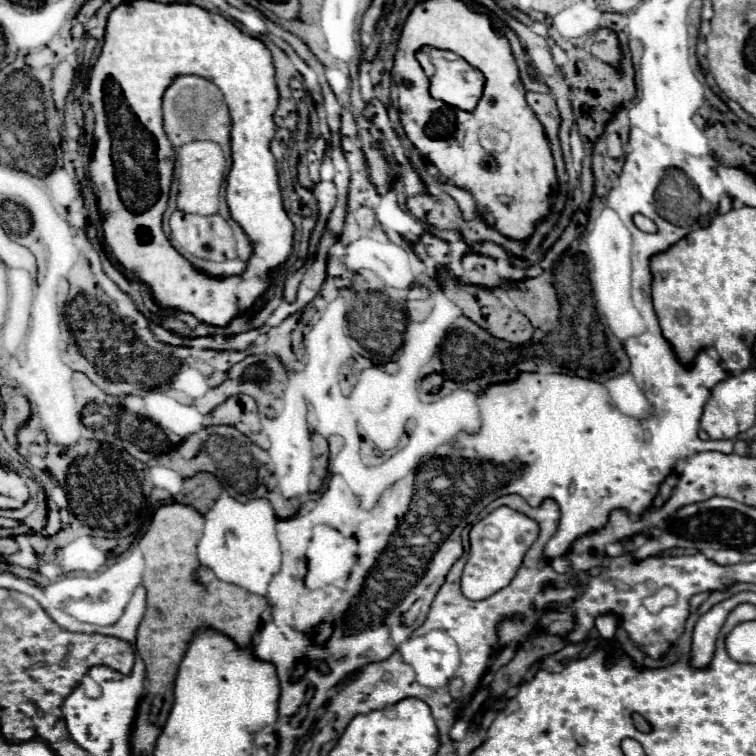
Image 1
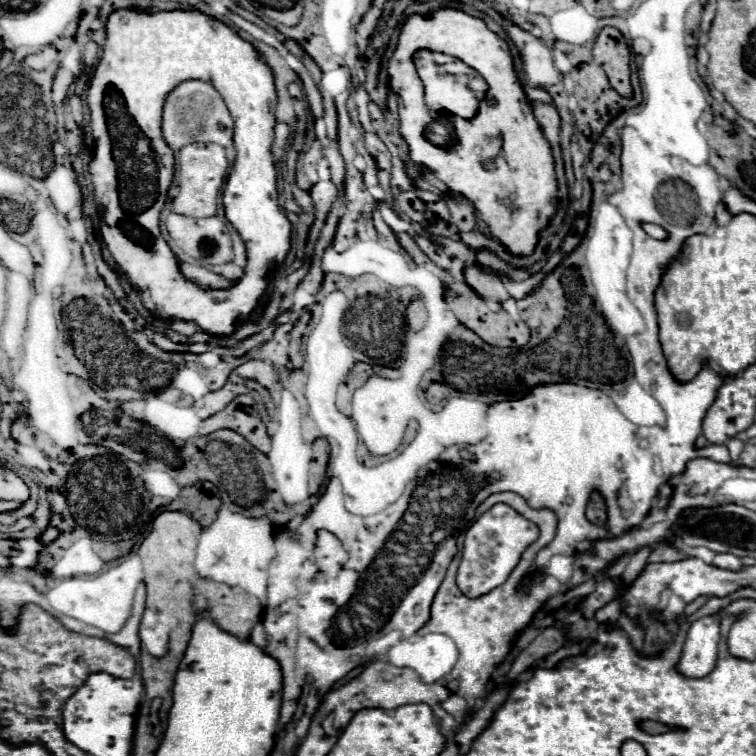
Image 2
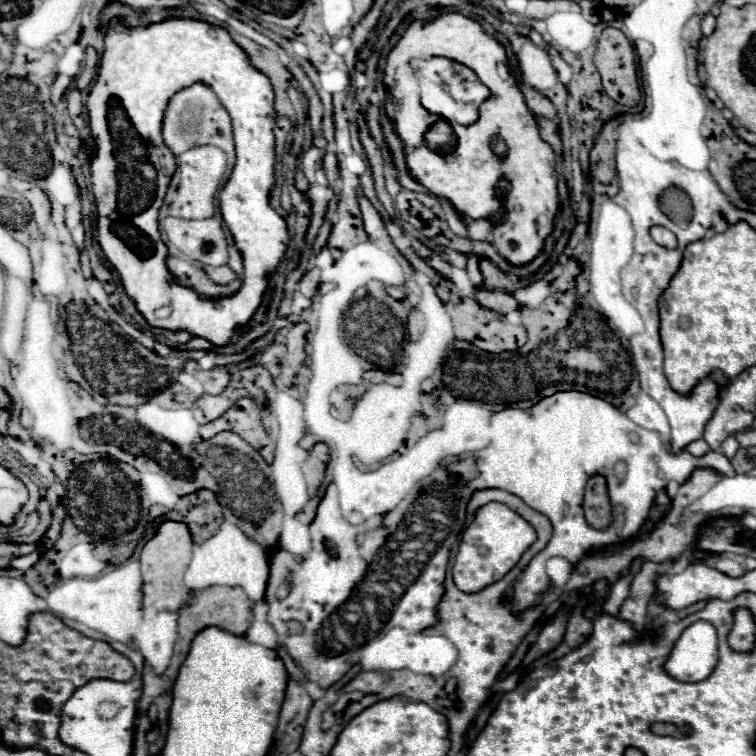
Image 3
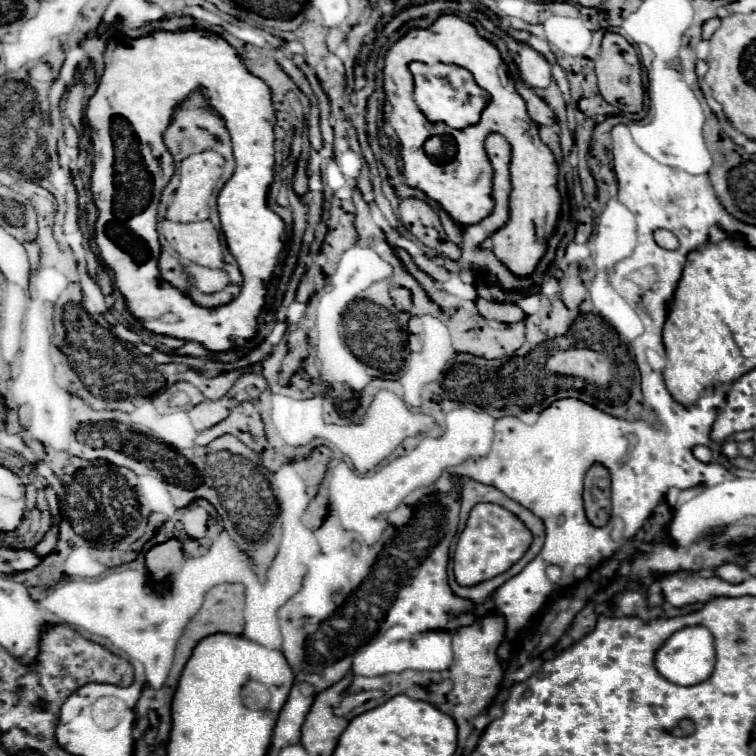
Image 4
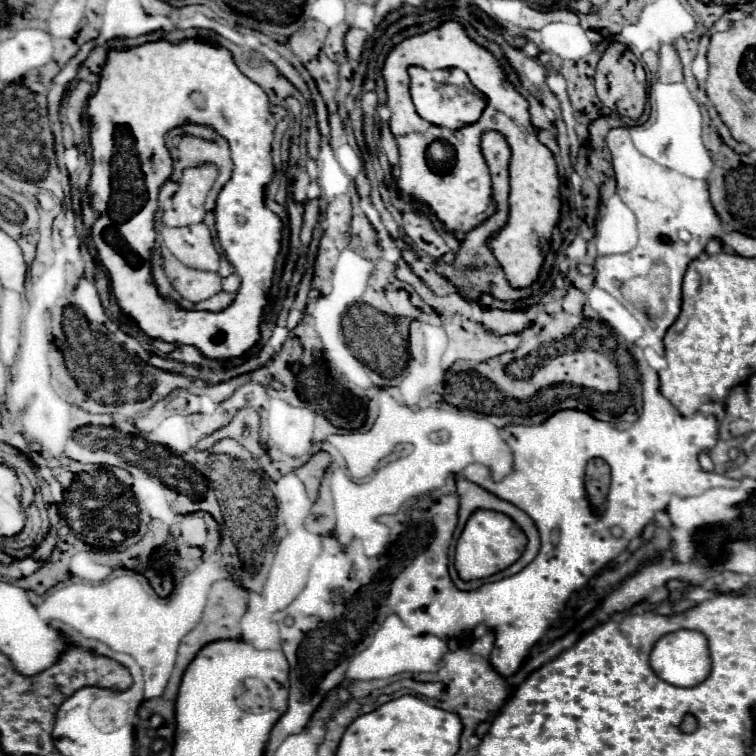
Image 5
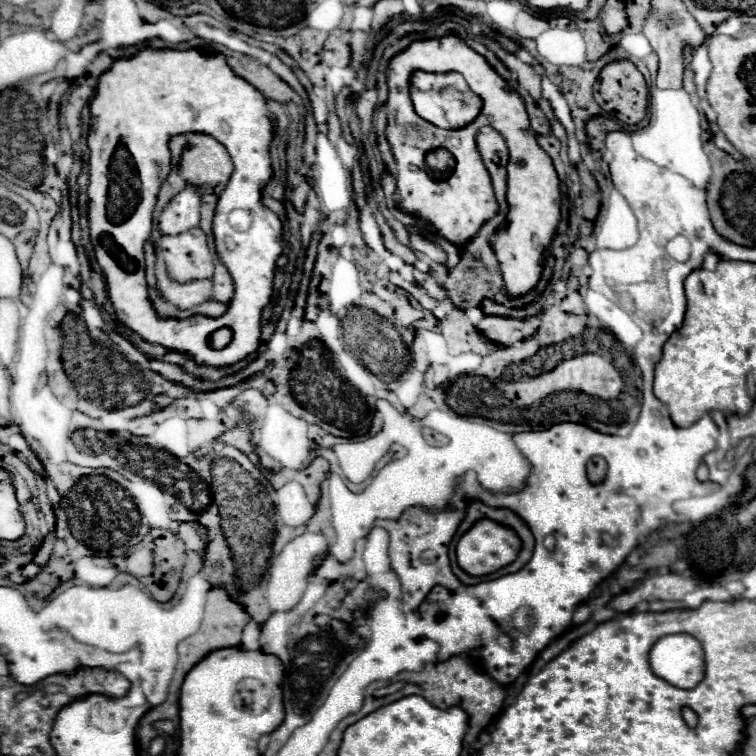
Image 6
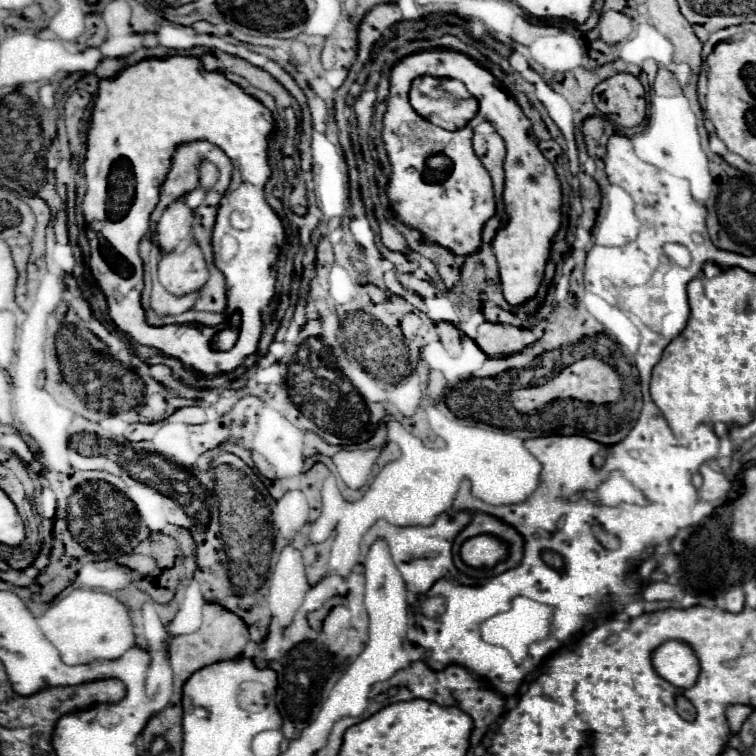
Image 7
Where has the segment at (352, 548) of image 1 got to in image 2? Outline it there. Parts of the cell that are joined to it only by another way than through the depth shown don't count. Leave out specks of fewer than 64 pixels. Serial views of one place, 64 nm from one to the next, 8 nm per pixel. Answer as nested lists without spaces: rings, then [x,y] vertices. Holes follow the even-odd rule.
[[[326,530],[318,532],[318,542],[316,542],[316,548],[314,548],[314,556],[316,556],[318,566],[332,576],[344,566],[344,562],[348,558],[346,550],[342,548],[342,542]]]

